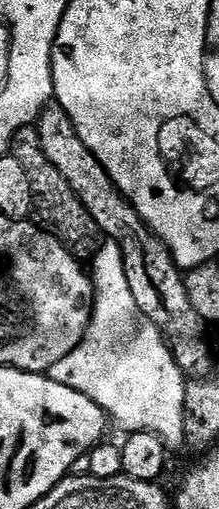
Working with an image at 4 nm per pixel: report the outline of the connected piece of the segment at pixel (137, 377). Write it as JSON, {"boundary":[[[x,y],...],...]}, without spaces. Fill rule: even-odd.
{"boundary":[[[100,241],[95,257],[89,262],[89,277],[94,290],[94,305],[83,337],[59,363],[53,364],[49,377],[57,384],[65,384],[65,388],[73,388],[89,396],[89,400],[100,406],[107,413],[108,419],[114,425],[116,422],[123,432],[148,430],[163,439],[168,451],[184,449],[183,409],[188,379],[177,364],[175,353],[167,345],[167,339],[152,322],[144,320],[143,313],[137,308],[137,300],[133,300],[133,292],[129,292],[129,280],[125,277],[121,248],[117,248],[115,242]]]}

